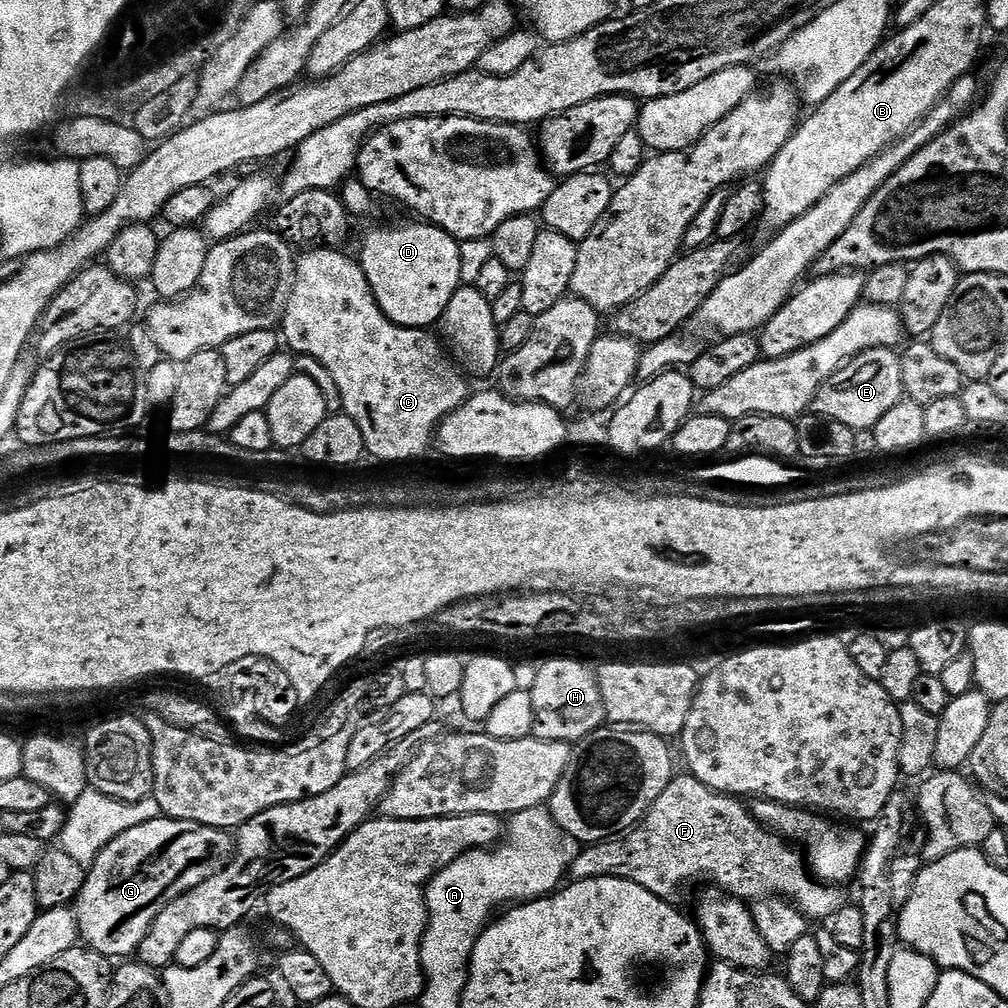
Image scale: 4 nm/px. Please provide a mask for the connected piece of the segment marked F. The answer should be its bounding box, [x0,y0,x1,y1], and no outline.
[570,774,846,922]

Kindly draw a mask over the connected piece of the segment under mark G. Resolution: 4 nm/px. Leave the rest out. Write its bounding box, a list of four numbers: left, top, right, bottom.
[74,818,234,958]

